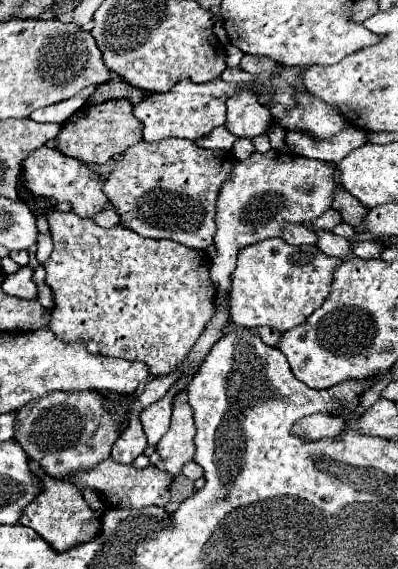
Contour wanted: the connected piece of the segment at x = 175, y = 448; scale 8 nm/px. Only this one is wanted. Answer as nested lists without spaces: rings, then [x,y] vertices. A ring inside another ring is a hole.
[[[180,393],[174,397],[172,403],[172,425],[168,433],[158,441],[158,455],[160,461],[156,467],[160,471],[166,471],[176,479],[182,473],[184,463],[188,463],[196,451],[194,447],[194,421],[192,421],[192,409],[188,407],[186,393]]]

